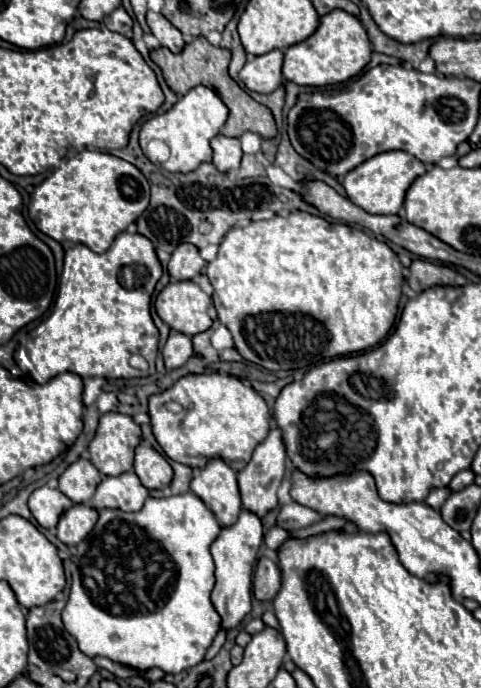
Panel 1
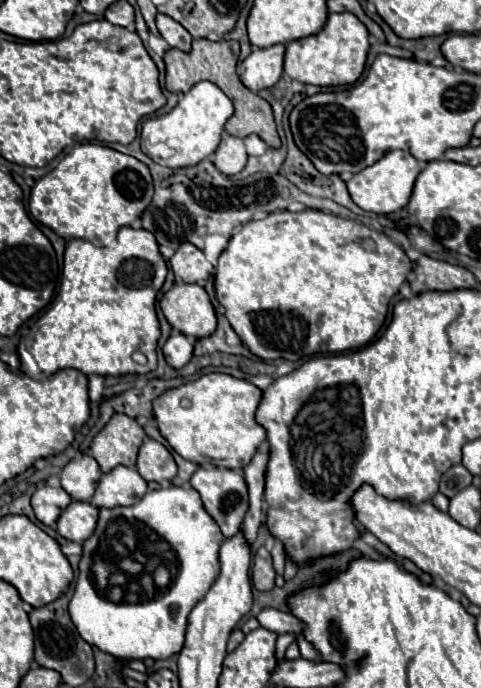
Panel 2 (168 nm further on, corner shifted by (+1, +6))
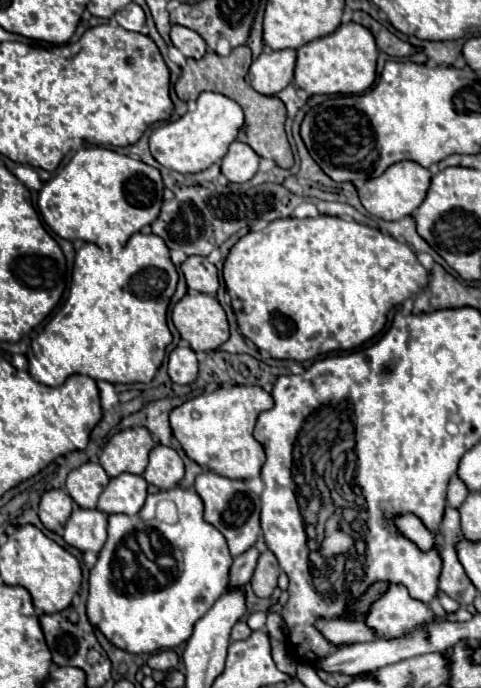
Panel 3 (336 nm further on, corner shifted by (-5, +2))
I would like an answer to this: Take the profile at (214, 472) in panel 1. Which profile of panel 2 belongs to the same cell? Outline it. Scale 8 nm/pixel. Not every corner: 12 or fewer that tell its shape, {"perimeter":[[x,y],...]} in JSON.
{"perimeter":[[198,468],[190,484],[224,538],[248,512],[244,478],[226,468]]}

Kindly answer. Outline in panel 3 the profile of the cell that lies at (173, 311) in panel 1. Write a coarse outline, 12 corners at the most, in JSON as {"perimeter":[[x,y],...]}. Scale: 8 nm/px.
{"perimeter":[[186,294],[172,322],[194,352],[230,336],[210,294]]}

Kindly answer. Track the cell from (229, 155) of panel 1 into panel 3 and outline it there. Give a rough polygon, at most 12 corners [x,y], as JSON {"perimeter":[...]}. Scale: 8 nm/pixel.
{"perimeter":[[232,142],[222,174],[236,184],[258,172],[260,156],[244,142]]}

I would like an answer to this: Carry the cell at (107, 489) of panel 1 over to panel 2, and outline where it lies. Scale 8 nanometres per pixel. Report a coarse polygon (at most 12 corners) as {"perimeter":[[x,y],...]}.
{"perimeter":[[136,468],[104,474],[90,500],[96,508],[132,506],[146,494]]}

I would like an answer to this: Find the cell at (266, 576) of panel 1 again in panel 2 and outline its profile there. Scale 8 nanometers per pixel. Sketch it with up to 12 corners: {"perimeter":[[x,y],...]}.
{"perimeter":[[270,552],[254,554],[252,584],[260,592],[274,588]]}

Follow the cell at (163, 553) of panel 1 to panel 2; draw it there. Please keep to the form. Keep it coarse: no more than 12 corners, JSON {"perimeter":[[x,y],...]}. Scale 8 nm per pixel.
{"perimeter":[[190,486],[100,508],[70,616],[170,658],[224,536]]}

